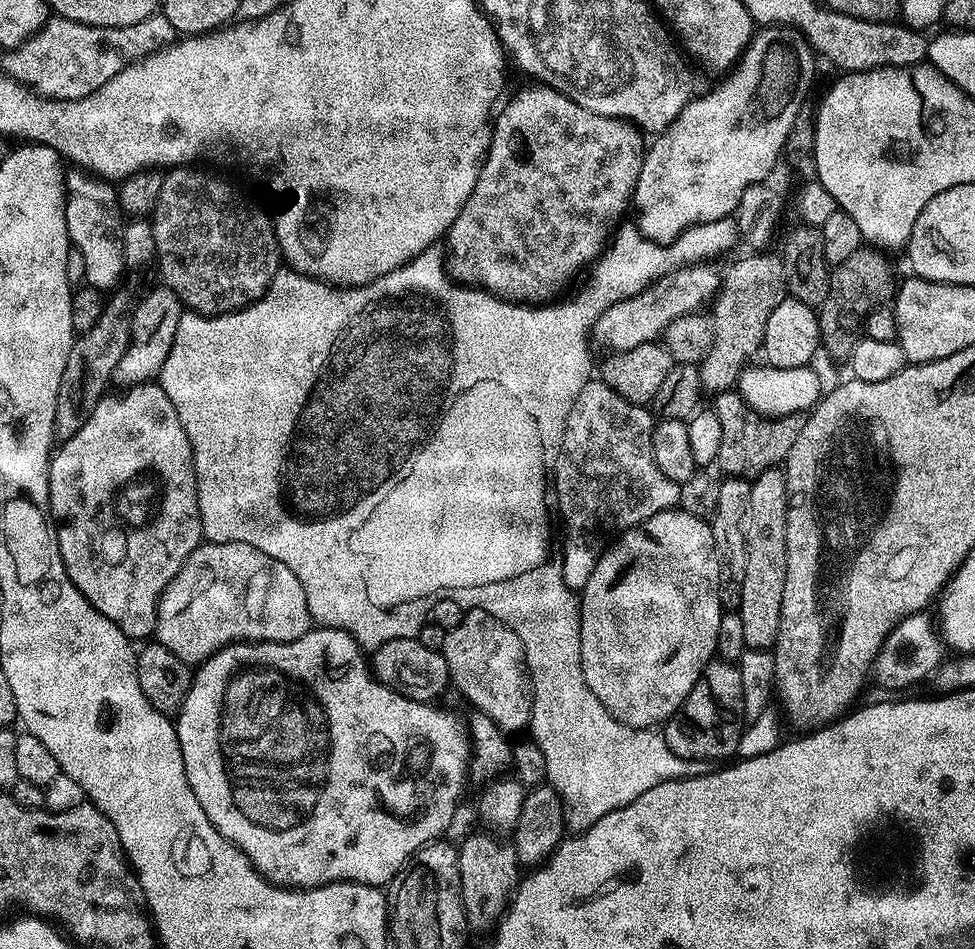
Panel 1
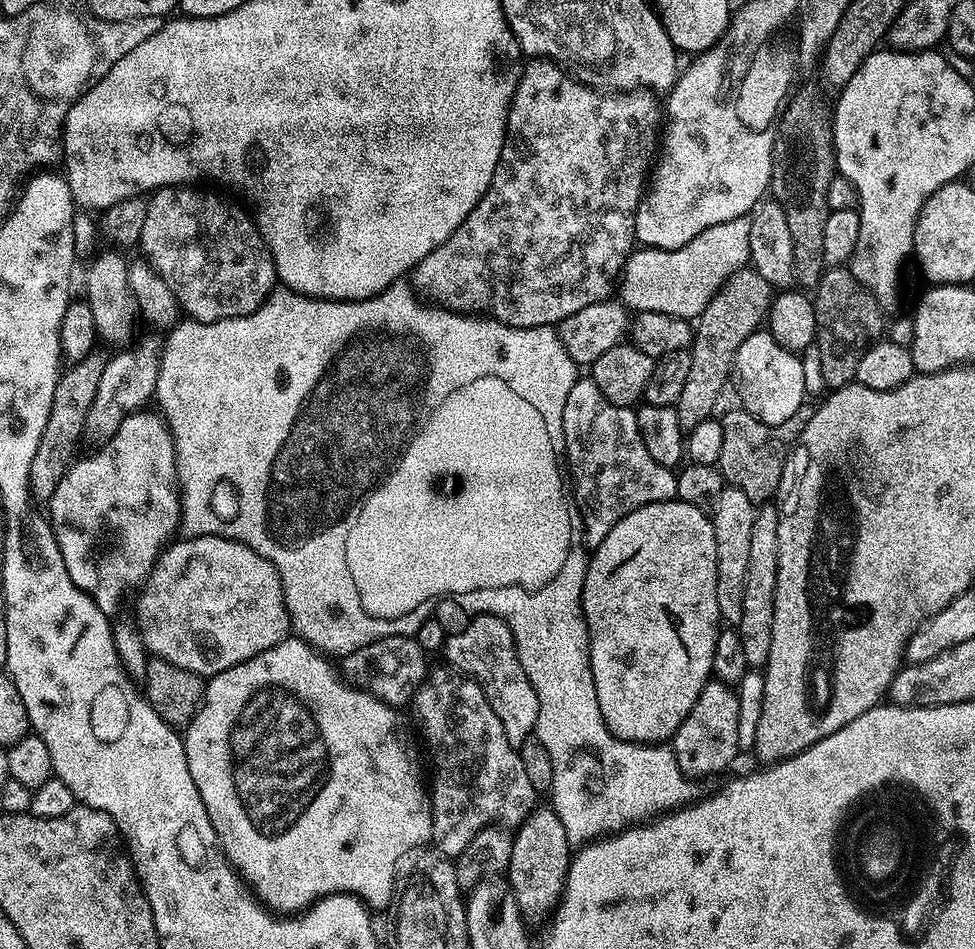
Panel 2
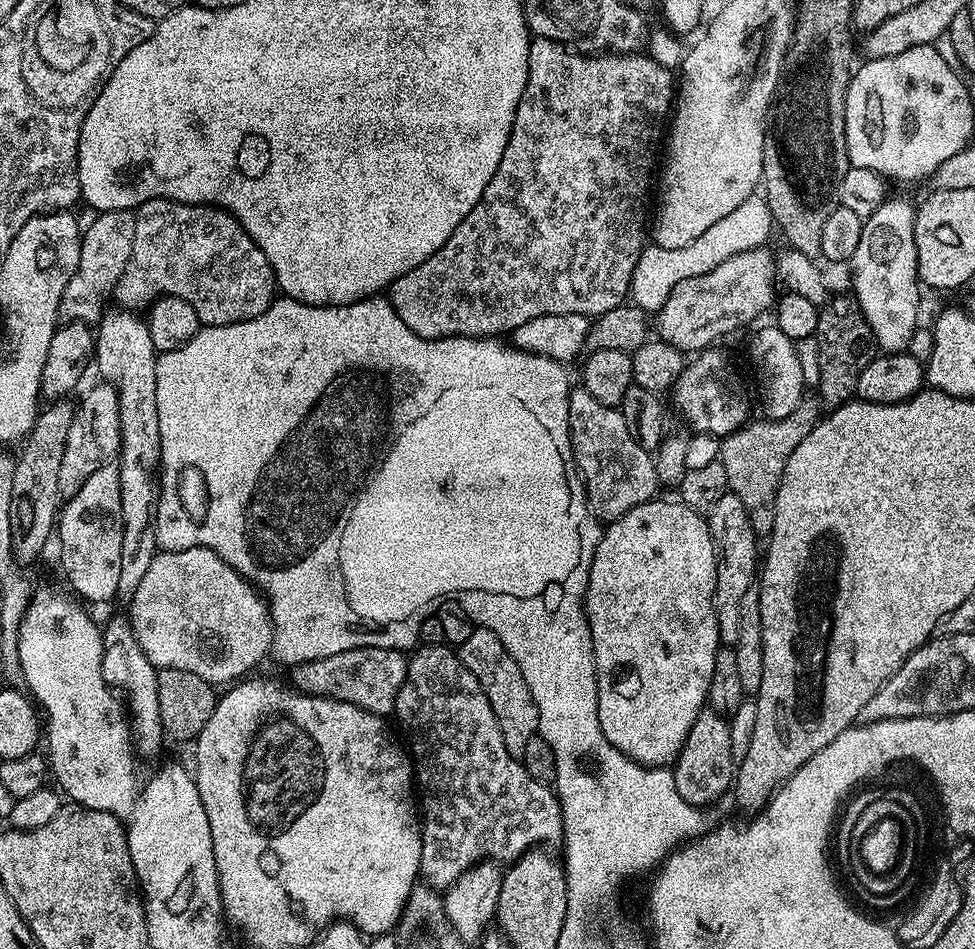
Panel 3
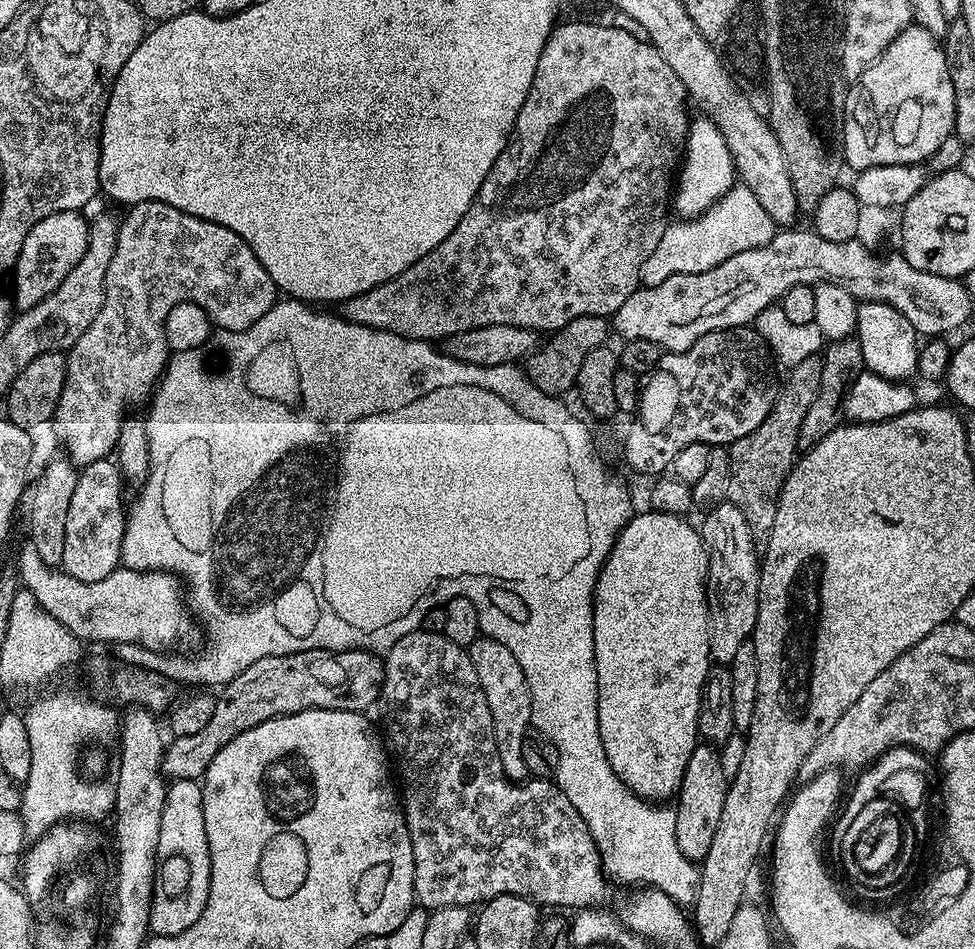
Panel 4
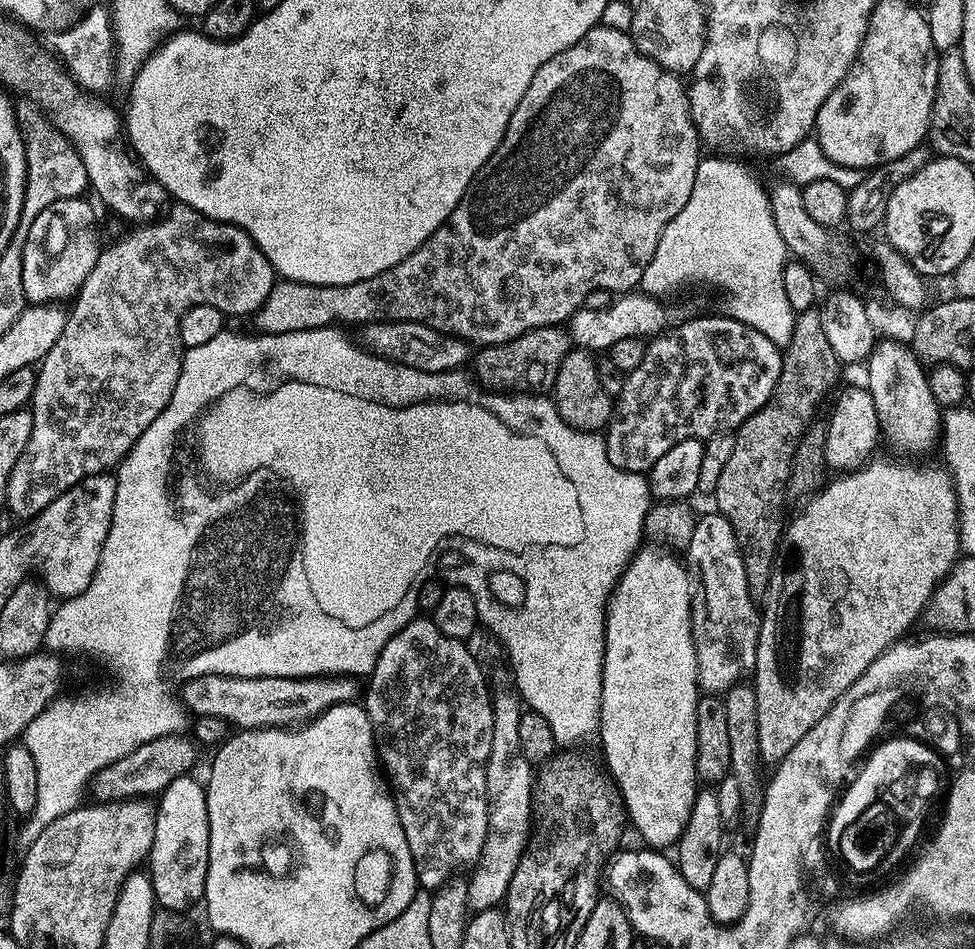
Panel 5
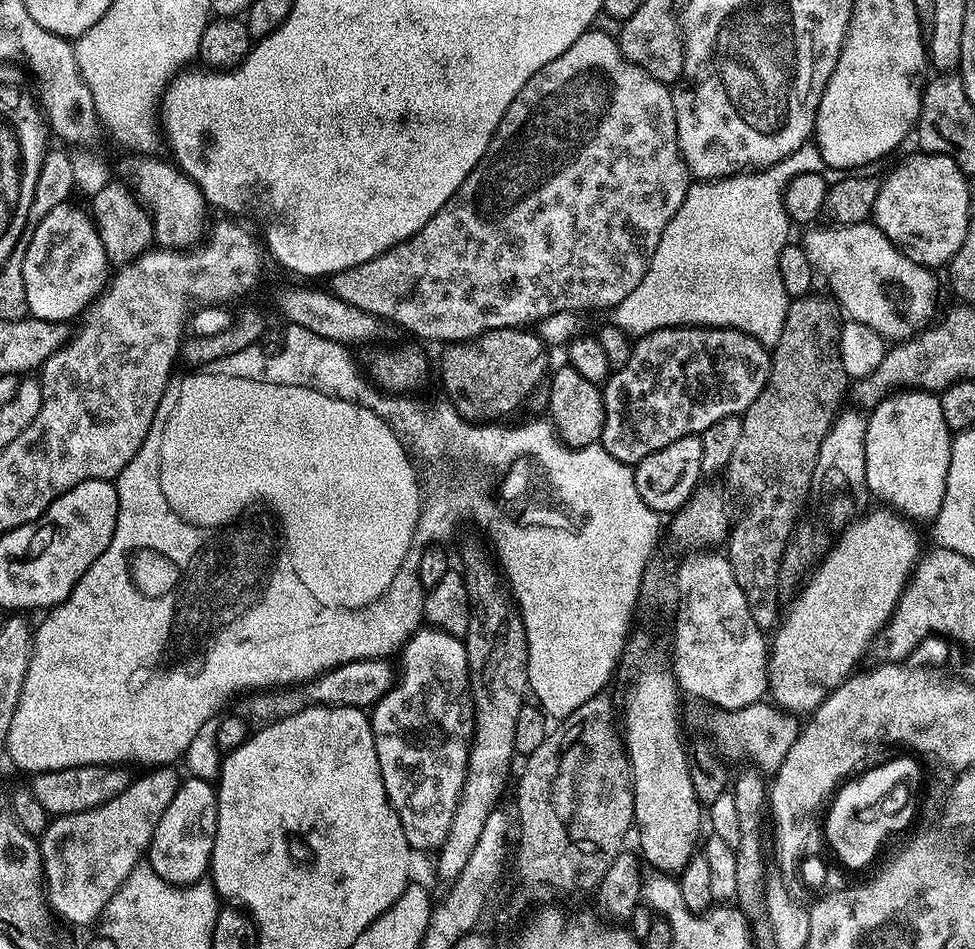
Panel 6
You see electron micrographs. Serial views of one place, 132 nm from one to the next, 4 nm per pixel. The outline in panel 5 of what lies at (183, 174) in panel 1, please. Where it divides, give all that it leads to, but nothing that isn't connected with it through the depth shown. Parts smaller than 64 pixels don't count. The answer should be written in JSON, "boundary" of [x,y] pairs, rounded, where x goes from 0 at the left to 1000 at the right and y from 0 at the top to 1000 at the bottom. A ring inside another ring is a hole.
{"boundary":[[[177,214],[175,218],[171,220],[172,228],[170,223],[155,234],[148,234],[136,239],[139,240],[136,244],[129,246],[124,253],[117,254],[112,261],[110,258],[104,264],[101,276],[96,276],[96,285],[92,285],[88,297],[84,297],[82,307],[73,317],[75,320],[70,329],[68,344],[64,348],[64,356],[59,356],[59,360],[55,360],[55,365],[45,374],[45,378],[39,385],[31,430],[33,435],[31,466],[27,466],[27,474],[23,474],[23,478],[14,491],[8,509],[6,528],[6,534],[14,543],[22,544],[25,550],[32,549],[40,540],[47,537],[47,533],[51,533],[51,529],[55,529],[55,525],[59,525],[65,518],[72,516],[72,512],[84,508],[90,502],[98,502],[103,497],[118,494],[123,486],[131,479],[137,466],[142,466],[142,462],[146,462],[150,449],[154,449],[154,445],[158,445],[158,440],[162,440],[162,436],[166,436],[166,432],[170,432],[170,428],[178,415],[178,407],[185,393],[187,378],[185,336],[187,331],[191,331],[193,325],[210,320],[227,327],[238,325],[238,329],[242,333],[255,332],[254,334],[257,334],[267,328],[267,323],[270,322],[277,310],[279,300],[284,298],[285,291],[279,285],[279,277],[271,271],[269,263],[265,263],[265,259],[247,240],[227,232],[216,232],[214,228],[209,228],[203,221],[193,219],[189,215]]]}

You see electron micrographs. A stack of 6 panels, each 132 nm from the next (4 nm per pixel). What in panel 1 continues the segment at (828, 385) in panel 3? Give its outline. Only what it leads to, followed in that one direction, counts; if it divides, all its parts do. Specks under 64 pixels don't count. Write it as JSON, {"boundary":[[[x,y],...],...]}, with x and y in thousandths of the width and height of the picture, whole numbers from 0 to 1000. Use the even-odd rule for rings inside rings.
{"boundary":[[[884,259],[868,272],[868,276],[852,283],[851,307],[847,318],[839,326],[841,334],[841,360],[858,377],[873,376],[878,361],[884,357],[886,337],[896,325],[910,321],[919,311],[921,294],[908,267],[897,259]]]}

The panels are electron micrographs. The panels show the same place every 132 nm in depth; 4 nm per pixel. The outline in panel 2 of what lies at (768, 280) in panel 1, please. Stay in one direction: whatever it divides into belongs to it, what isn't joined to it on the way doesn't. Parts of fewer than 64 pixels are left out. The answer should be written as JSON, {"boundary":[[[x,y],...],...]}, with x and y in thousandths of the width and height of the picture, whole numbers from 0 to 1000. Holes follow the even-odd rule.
{"boundary":[[[764,280],[758,282],[748,295],[732,310],[730,317],[724,322],[724,327],[716,334],[712,341],[712,353],[710,366],[708,368],[708,395],[704,397],[704,407],[699,411],[699,419],[695,419],[692,426],[695,445],[704,453],[716,449],[716,445],[727,442],[734,430],[734,425],[738,421],[738,416],[743,413],[743,408],[748,408],[749,397],[753,392],[757,365],[769,356],[787,338],[788,325],[792,321],[794,305],[792,299],[782,293],[782,289],[775,287],[774,282]]]}

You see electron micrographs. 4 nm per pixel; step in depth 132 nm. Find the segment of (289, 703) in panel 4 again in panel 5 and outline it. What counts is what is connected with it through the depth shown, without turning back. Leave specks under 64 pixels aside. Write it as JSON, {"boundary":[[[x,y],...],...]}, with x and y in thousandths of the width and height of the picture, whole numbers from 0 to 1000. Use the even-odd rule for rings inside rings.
{"boundary":[[[192,774],[167,776],[158,778],[158,782],[150,782],[142,786],[129,799],[121,799],[116,805],[110,805],[104,813],[98,815],[97,842],[103,845],[122,845],[136,841],[156,841],[169,835],[183,820],[194,817],[201,805],[202,785]]]}

